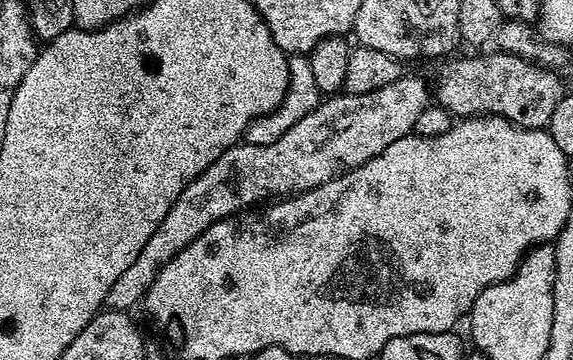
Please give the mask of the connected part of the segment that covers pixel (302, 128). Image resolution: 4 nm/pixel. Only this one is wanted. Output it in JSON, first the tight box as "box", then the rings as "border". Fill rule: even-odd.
{"box":[104,72,432,311],"border":[[[410,72],[403,73],[402,77],[392,80],[392,84],[384,84],[384,88],[376,88],[376,92],[364,92],[363,94],[347,94],[339,92],[333,96],[322,100],[318,107],[308,116],[304,116],[288,129],[275,143],[272,144],[252,144],[243,141],[241,144],[229,146],[227,150],[218,157],[200,176],[193,178],[180,192],[176,204],[168,208],[168,216],[160,220],[160,228],[148,236],[148,244],[140,248],[140,256],[136,256],[134,263],[120,275],[120,280],[108,288],[108,296],[104,303],[107,310],[133,311],[133,306],[143,301],[146,297],[146,289],[156,280],[160,268],[172,260],[196,236],[200,236],[212,224],[216,224],[225,218],[233,218],[241,215],[245,206],[250,206],[253,202],[258,202],[261,198],[273,199],[275,196],[293,196],[300,194],[304,190],[311,190],[328,180],[344,174],[348,170],[354,170],[362,166],[372,156],[380,156],[388,144],[400,140],[404,136],[412,133],[416,120],[420,117],[420,112],[432,104],[432,86],[422,78]]]}

